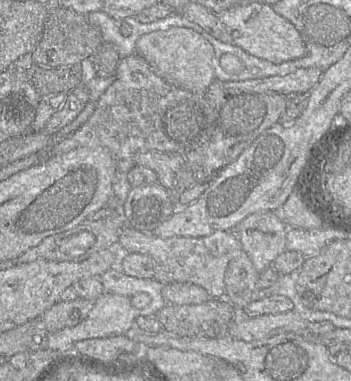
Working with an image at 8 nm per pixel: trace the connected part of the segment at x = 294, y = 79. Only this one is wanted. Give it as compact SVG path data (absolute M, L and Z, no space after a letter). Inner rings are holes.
M315 67L298 68L284 76L225 82L224 86L229 92L274 92L290 97L294 94L309 93L319 82L323 72Z

